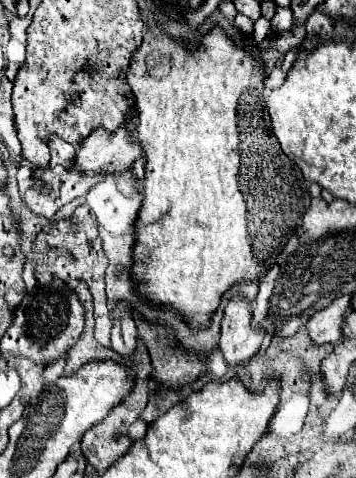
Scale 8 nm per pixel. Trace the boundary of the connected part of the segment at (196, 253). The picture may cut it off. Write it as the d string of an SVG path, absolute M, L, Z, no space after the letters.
M215 27L203 37L203 43L199 41L193 49L187 49L181 39L173 39L165 31L155 31L155 37L145 37L141 47L131 57L131 67L127 71L127 81L135 93L137 99L137 133L139 141L143 145L145 157L147 157L147 171L145 171L145 191L143 191L143 205L139 209L139 225L135 233L135 265L133 265L133 279L139 281L139 293L143 297L149 297L157 305L171 307L173 311L185 315L191 319L195 327L209 325L209 317L219 305L221 295L239 281L251 281L265 275L265 267L273 263L273 257L281 251L285 245L285 239L289 239L297 227L301 225L301 219L311 203L309 195L309 181L303 179L301 171L295 173L295 163L285 157L281 151L277 137L273 135L269 113L263 101L263 81L265 81L265 65L263 61L247 53L247 49L239 47L221 27Z

